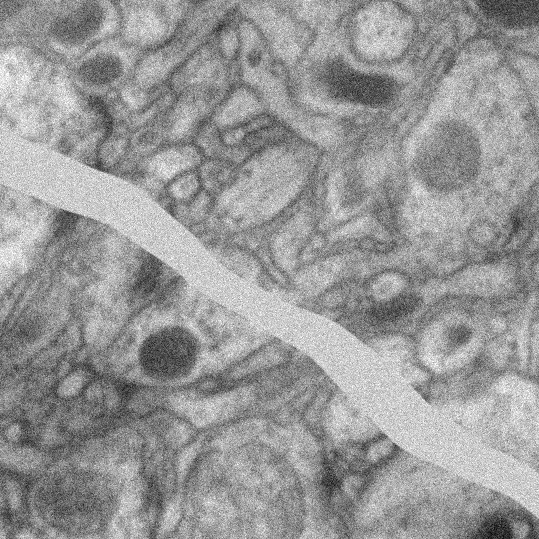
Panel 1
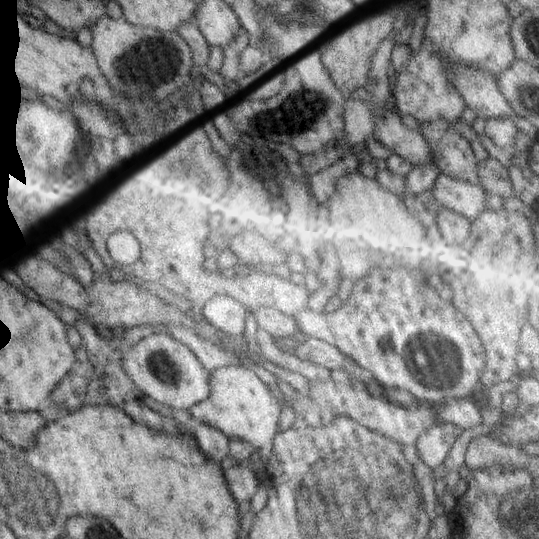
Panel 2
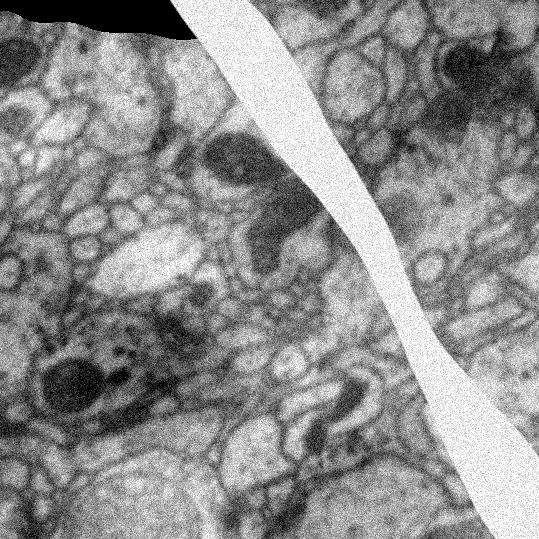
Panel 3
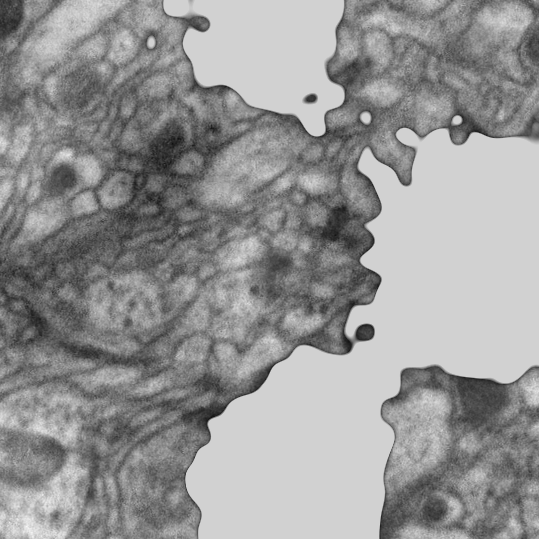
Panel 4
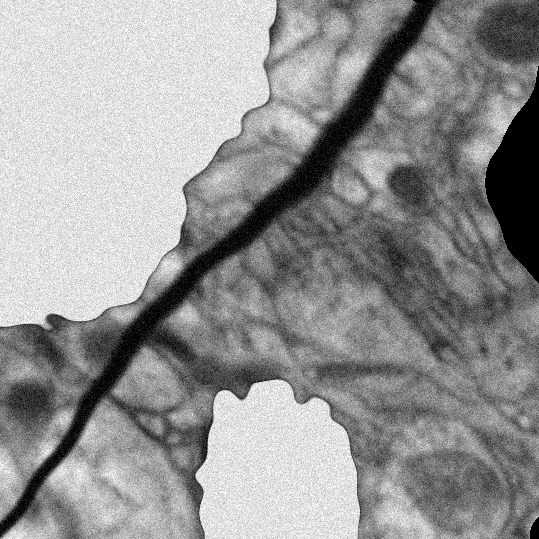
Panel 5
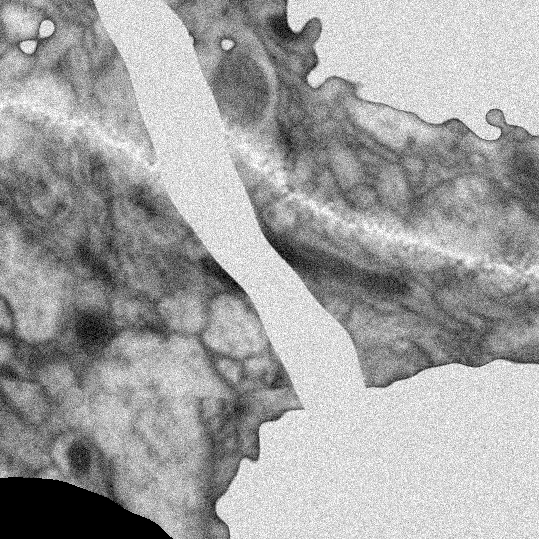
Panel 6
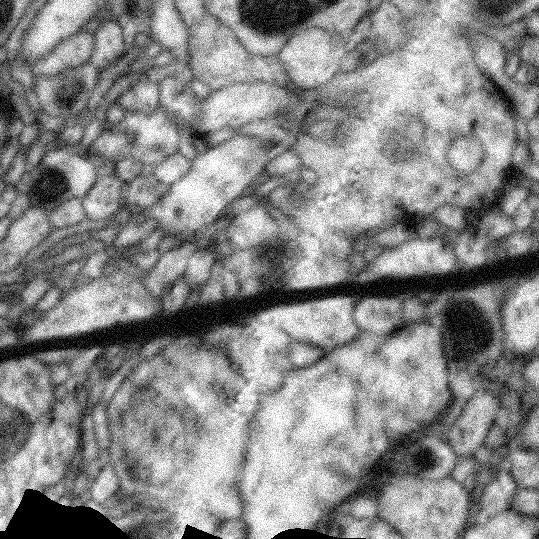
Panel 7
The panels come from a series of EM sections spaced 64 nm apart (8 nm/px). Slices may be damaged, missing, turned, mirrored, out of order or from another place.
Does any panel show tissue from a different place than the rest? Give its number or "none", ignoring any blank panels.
none

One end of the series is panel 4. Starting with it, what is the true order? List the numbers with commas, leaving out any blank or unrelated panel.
4, 7, 5, 6, 1, 2, 3

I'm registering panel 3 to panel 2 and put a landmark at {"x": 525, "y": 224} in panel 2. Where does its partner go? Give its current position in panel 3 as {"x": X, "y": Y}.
{"x": 14, "y": 237}

